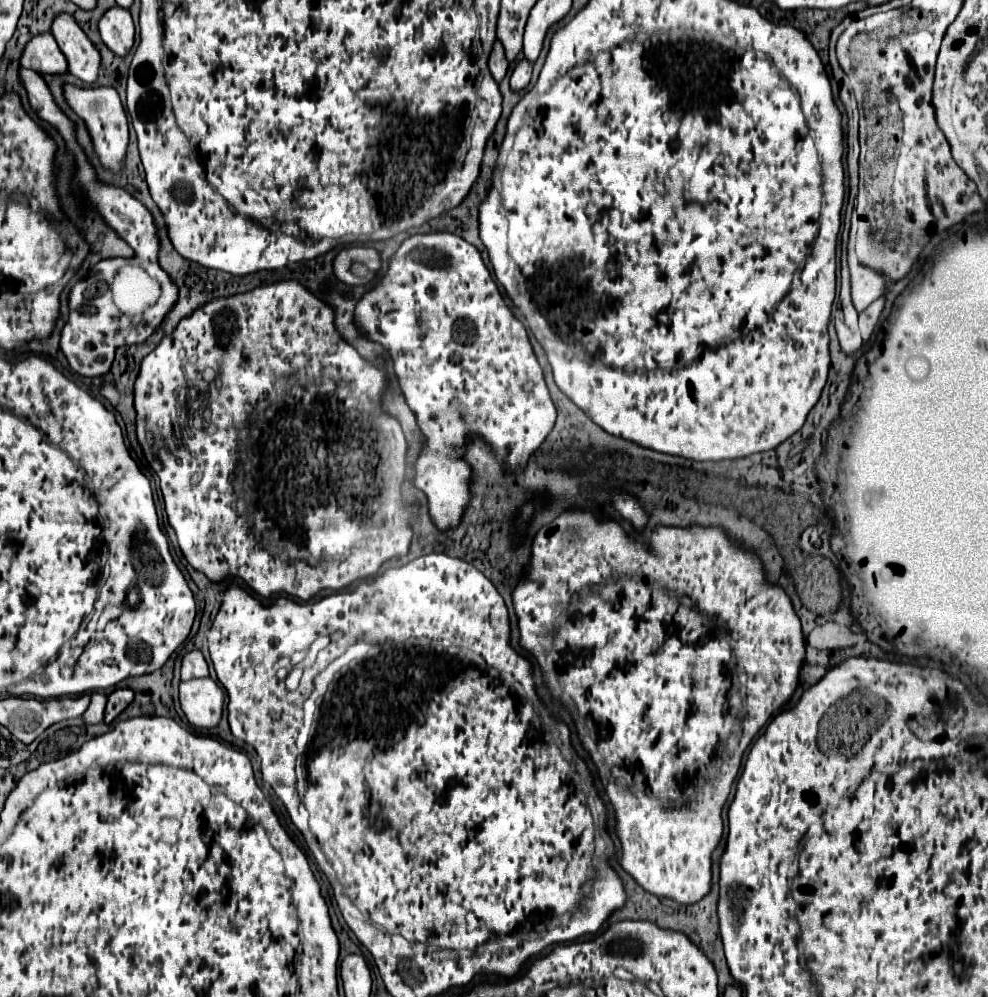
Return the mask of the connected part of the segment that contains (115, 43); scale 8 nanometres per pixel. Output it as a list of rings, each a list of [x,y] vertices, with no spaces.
[[[121,6],[109,8],[99,20],[101,40],[117,56],[125,56],[135,42],[135,24],[131,12]]]

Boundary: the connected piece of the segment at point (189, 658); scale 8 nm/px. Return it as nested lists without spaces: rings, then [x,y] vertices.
[[[189,650],[181,658],[181,680],[191,680],[191,678],[203,678],[209,676],[207,672],[207,662],[201,654],[201,650]]]

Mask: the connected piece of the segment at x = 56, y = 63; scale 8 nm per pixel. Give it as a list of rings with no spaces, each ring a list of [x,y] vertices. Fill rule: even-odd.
[[[49,32],[37,34],[25,44],[25,48],[21,52],[21,66],[31,68],[39,74],[67,72],[67,60],[59,52],[59,46]]]

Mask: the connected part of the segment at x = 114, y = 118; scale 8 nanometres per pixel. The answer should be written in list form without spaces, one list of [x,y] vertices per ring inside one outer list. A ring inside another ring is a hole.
[[[63,84],[63,96],[69,108],[85,122],[85,128],[91,136],[93,150],[99,156],[99,162],[105,170],[111,174],[119,174],[123,168],[123,160],[127,154],[127,144],[129,144],[129,124],[127,116],[123,110],[123,104],[119,100],[119,94],[115,88],[107,86],[91,86],[91,88],[81,88],[75,84]]]

